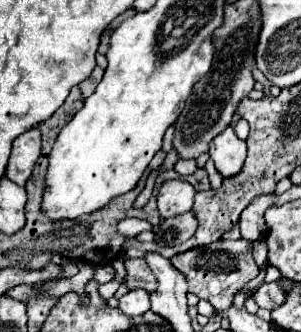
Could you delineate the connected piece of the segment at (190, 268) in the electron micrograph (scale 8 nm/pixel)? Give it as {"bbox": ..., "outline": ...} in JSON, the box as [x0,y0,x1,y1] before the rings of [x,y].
{"bbox":[170,239,258,311],"outline":[[[220,239],[208,247],[196,247],[186,253],[174,255],[170,261],[186,277],[188,291],[212,303],[216,311],[230,307],[234,295],[240,293],[258,275],[258,267],[252,259],[252,243],[246,239],[238,239],[238,241]]]}

